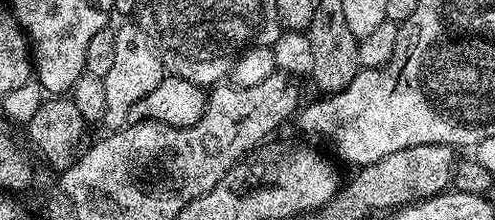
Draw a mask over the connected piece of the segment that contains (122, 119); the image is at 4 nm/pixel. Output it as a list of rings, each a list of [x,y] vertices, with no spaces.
[[[123,22],[120,24],[123,25],[114,29],[113,67],[110,68],[109,74],[102,76],[105,88],[105,112],[101,124],[102,127],[107,127],[107,130],[118,130],[124,127],[131,120],[133,106],[137,106],[137,102],[141,102],[141,98],[145,98],[145,94],[149,94],[149,90],[155,90],[159,83],[163,81],[165,75],[163,56],[155,51],[155,46],[151,43],[151,39],[139,28],[138,23]]]

